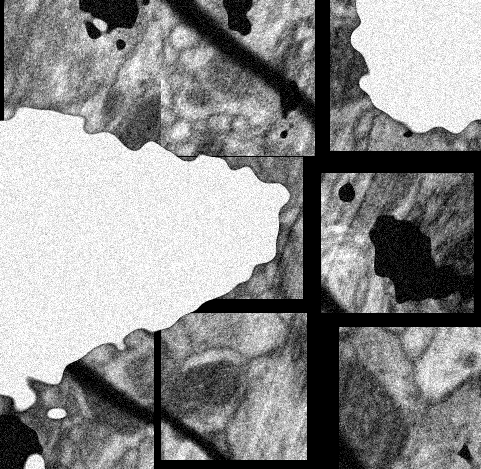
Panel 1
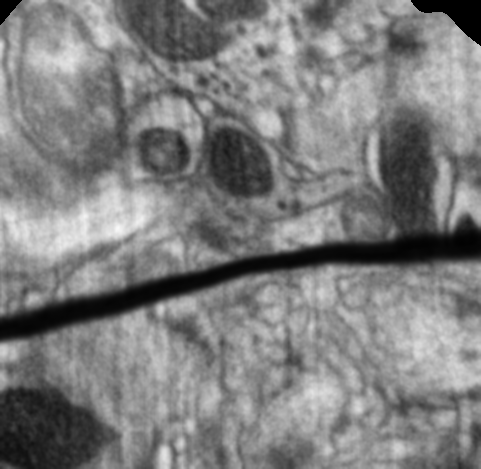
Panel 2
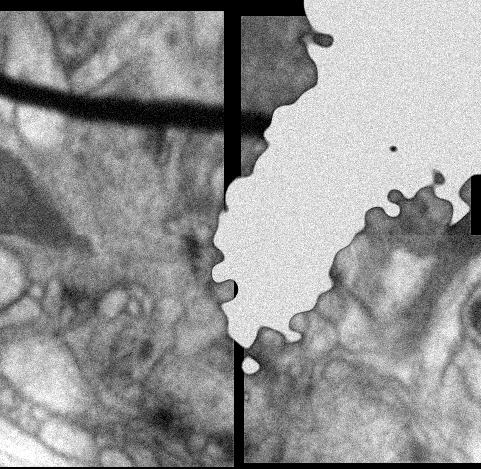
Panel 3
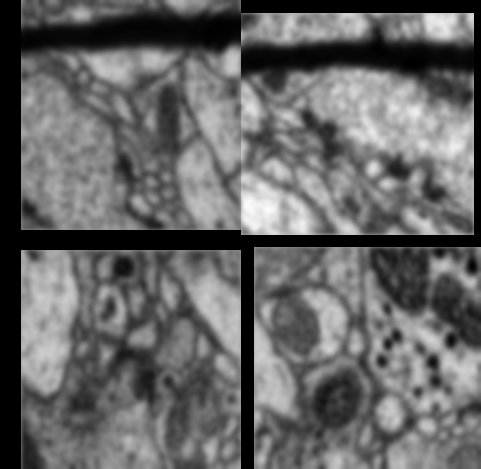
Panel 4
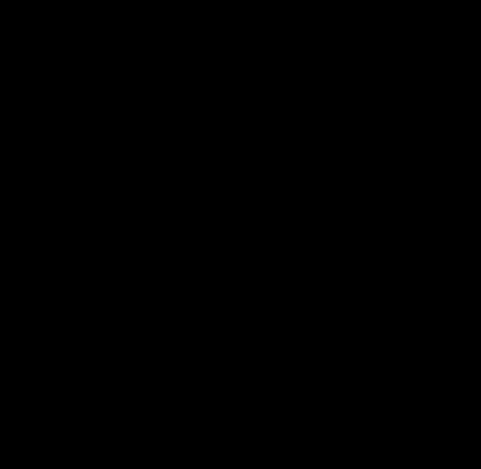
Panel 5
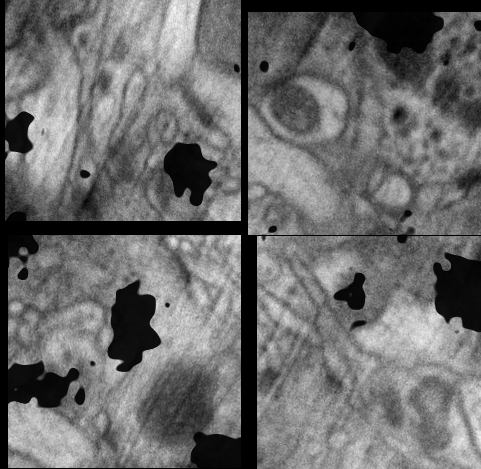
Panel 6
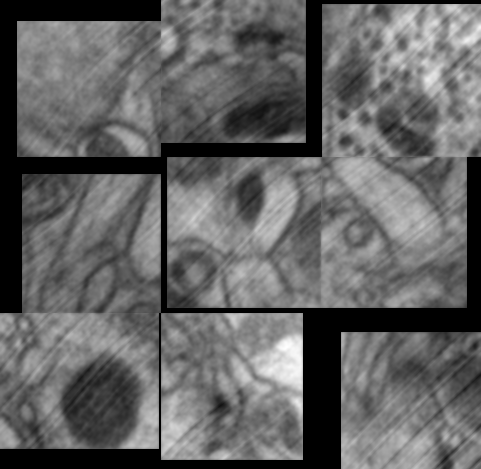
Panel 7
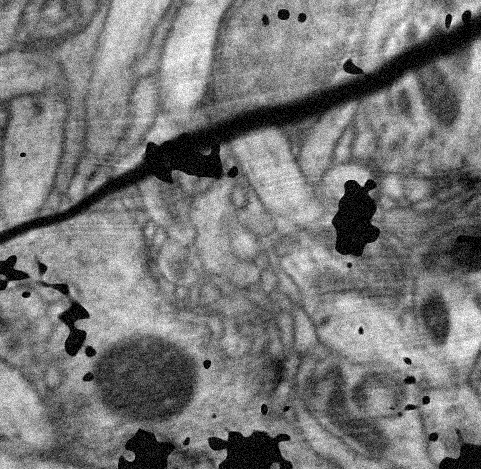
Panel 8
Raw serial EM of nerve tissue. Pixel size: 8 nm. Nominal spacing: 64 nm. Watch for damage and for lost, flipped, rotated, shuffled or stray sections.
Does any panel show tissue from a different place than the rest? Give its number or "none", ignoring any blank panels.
none

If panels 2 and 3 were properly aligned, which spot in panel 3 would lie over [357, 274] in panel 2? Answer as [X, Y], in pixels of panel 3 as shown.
[351, 355]

